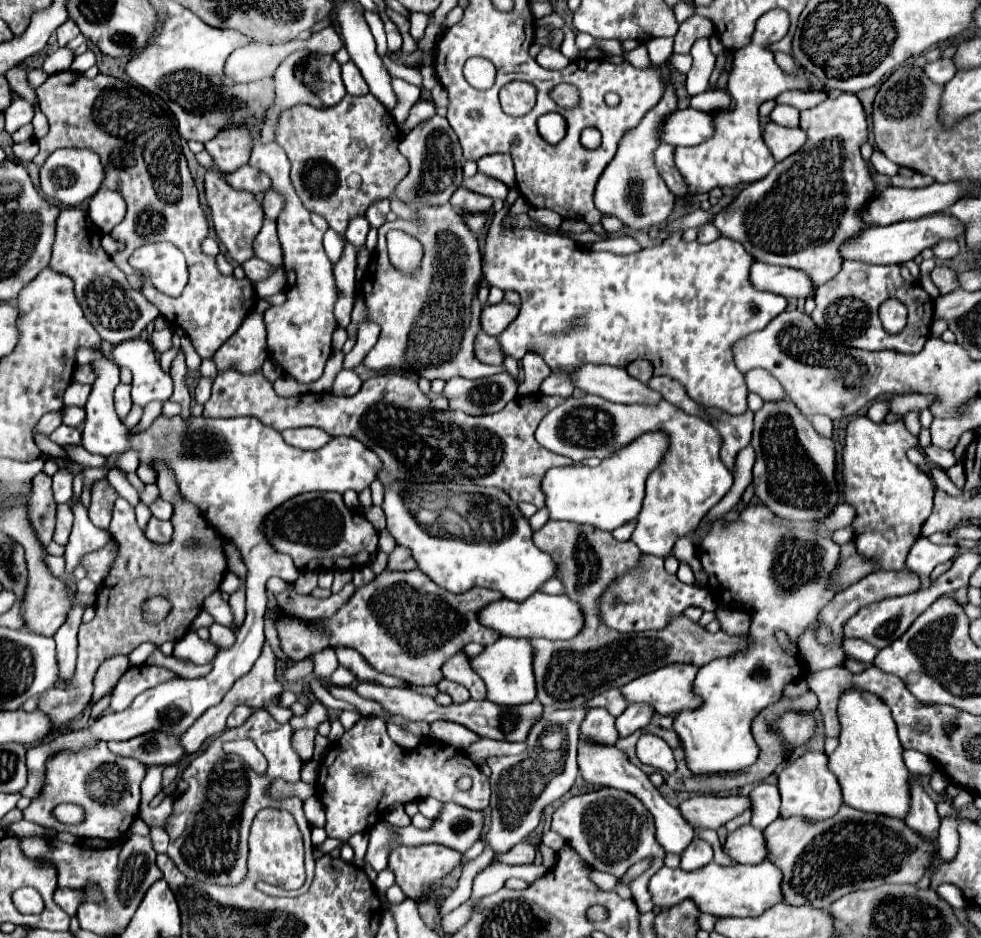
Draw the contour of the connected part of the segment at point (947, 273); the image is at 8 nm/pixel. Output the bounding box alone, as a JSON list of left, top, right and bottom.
[930,265,960,295]

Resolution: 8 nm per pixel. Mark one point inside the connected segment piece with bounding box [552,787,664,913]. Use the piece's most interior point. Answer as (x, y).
(610, 830)

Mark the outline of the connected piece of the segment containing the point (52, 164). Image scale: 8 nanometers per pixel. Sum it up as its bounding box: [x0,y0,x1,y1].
[40,149,104,207]

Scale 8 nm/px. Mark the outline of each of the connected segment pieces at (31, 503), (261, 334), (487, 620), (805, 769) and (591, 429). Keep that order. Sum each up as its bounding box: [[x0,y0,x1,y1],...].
[[28,473,56,547],[216,313,266,371],[478,593,582,639],[778,753,842,823],[536,395,732,557]]

